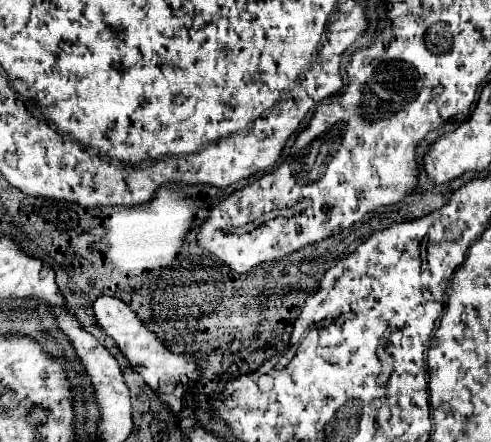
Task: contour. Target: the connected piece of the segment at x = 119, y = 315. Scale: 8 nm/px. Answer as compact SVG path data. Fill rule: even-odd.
M100 295L94 303L92 303L92 313L96 317L96 327L106 333L108 337L114 339L114 343L120 347L122 355L128 359L130 367L146 381L146 385L162 399L168 401L168 397L172 395L172 391L176 391L176 385L180 383L180 377L188 381L188 385L192 385L192 381L196 381L200 377L200 371L194 363L192 357L184 357L178 353L170 353L168 349L164 349L162 341L148 331L142 321L136 317L136 313L132 313L132 309L122 303L116 297L104 297Z

